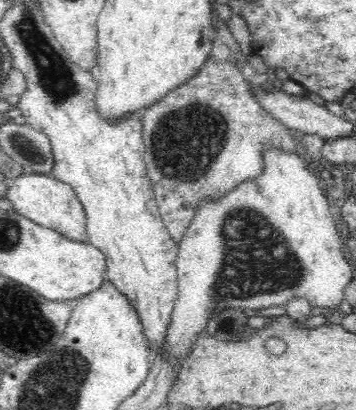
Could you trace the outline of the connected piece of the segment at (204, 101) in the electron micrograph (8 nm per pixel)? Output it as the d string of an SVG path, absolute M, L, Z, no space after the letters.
M207 59L199 76L185 83L182 89L173 89L142 113L144 163L152 182L158 211L171 238L179 244L183 232L195 218L199 202L217 200L233 188L263 174L263 150L280 148L297 152L297 142L291 129L271 116L255 99L257 89L243 79L236 63Z

